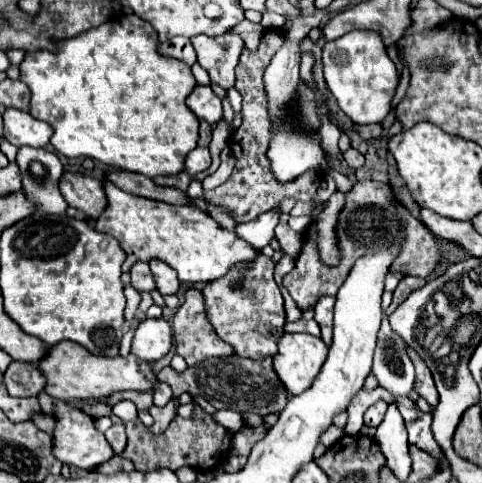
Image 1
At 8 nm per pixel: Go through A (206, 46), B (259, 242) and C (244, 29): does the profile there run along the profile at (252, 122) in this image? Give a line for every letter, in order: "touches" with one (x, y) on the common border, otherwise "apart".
A: touches (235, 66)
B: touches (258, 216)
C: touches (258, 42)

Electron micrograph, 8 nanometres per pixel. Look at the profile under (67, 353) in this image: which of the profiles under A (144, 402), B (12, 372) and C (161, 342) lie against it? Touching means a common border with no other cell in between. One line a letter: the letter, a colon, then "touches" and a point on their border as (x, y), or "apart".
A: touches (138, 391)
B: touches (41, 374)
C: touches (139, 358)

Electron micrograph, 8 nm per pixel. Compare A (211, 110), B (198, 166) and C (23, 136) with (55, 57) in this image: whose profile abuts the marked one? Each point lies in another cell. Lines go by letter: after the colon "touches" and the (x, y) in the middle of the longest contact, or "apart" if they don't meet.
A: touches (189, 107)
B: touches (186, 156)
C: touches (45, 122)

